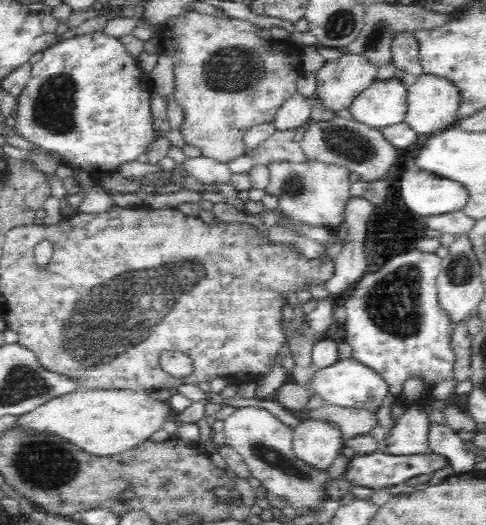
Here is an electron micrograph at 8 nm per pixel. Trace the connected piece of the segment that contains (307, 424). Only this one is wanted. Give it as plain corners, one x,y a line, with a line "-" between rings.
303,419
294,429
293,453
315,469
326,471
343,449
345,439
338,425
322,419

